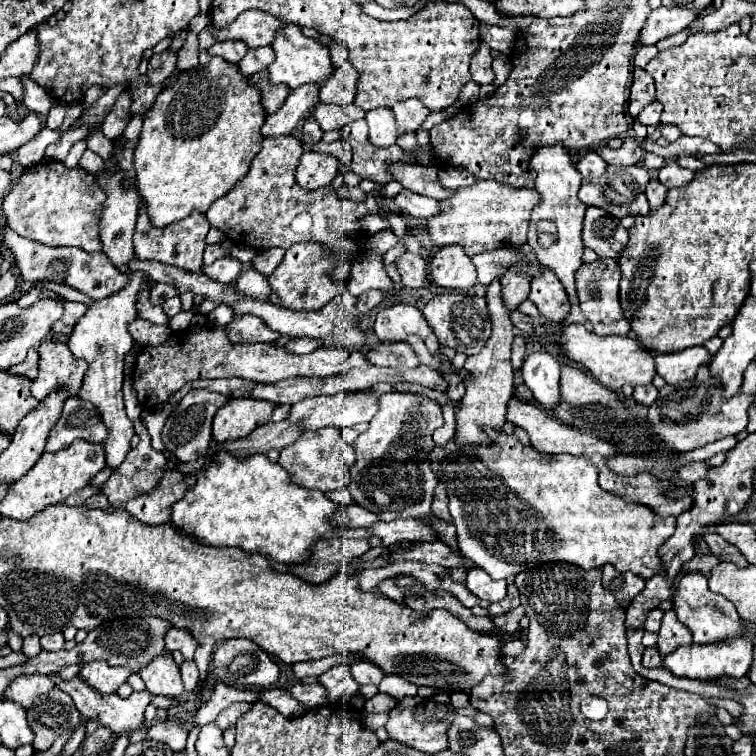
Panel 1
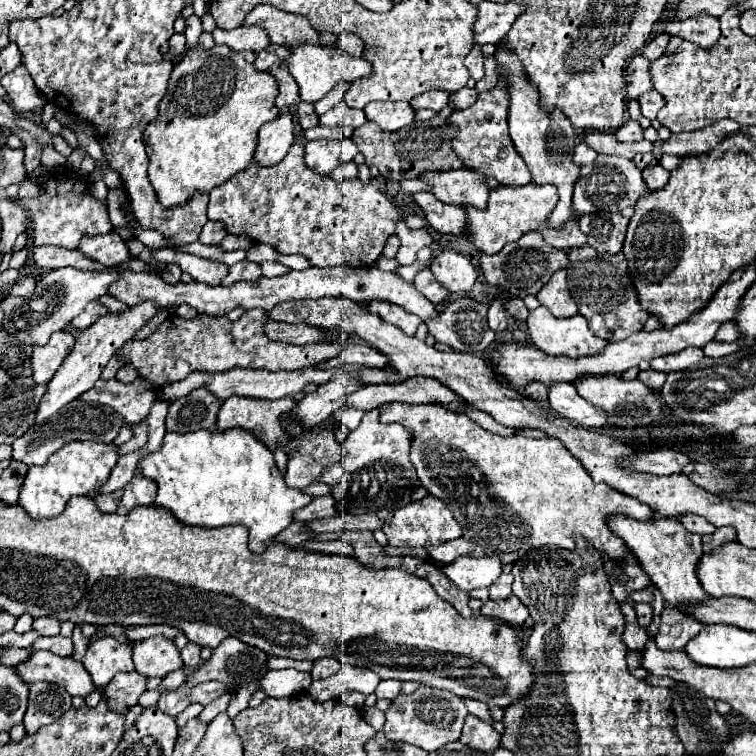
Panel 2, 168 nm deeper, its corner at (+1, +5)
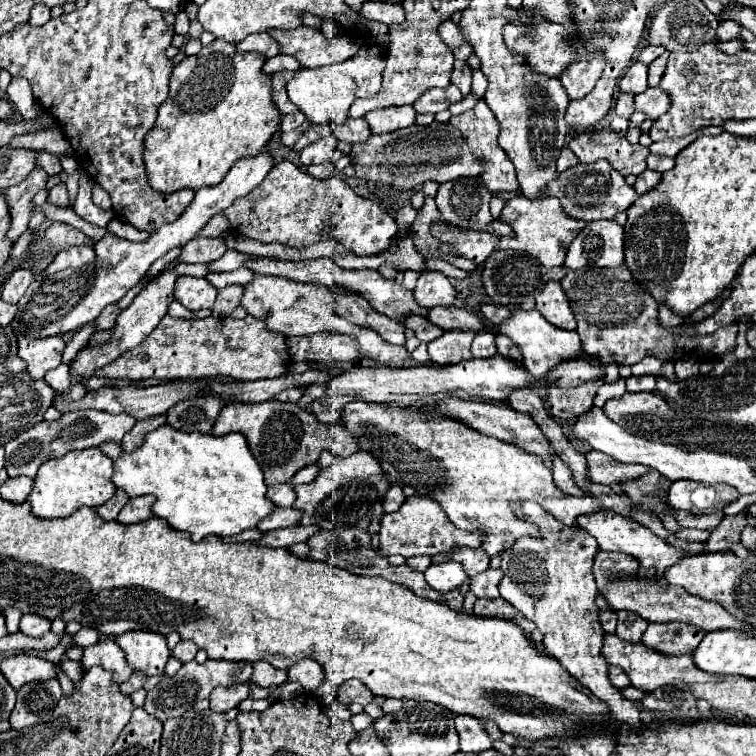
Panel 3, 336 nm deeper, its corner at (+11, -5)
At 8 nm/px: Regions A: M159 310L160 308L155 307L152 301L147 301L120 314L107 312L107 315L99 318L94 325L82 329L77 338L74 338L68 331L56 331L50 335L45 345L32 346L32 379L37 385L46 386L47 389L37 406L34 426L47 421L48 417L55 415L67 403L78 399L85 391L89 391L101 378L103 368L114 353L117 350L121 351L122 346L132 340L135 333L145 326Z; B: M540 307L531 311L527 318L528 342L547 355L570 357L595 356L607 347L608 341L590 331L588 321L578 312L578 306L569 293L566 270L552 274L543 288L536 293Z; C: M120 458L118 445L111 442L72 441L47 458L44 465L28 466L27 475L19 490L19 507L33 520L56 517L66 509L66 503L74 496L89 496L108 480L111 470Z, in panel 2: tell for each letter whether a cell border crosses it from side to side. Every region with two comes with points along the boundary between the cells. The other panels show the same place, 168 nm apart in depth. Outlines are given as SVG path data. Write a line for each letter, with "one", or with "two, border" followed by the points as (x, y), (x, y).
A: two, border (75, 338), (73, 347), (53, 373), (46, 386)
B: two, border (541, 305), (558, 317), (571, 316), (578, 312)
C: one

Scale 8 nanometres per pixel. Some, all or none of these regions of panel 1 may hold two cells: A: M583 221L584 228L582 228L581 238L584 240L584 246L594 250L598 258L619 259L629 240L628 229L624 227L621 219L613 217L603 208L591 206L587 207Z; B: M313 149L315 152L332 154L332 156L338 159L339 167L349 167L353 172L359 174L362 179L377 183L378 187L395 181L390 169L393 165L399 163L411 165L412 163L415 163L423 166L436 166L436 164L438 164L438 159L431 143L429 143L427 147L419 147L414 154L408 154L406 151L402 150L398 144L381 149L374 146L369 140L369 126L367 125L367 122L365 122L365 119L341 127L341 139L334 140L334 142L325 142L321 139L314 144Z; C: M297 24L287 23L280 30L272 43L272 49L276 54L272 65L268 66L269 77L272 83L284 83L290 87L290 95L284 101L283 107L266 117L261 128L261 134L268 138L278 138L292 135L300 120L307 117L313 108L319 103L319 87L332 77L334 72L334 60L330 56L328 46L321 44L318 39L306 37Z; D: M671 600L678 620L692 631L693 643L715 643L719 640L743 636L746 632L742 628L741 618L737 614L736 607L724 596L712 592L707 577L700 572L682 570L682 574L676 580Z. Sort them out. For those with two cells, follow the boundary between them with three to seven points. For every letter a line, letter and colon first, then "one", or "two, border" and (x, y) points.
A: one
B: two, border (341, 139), (348, 143), (349, 150), (352, 153), (350, 167)
C: two, border (318, 87), (314, 84), (303, 84), (297, 88), (290, 89)
D: one

